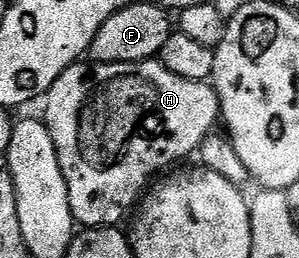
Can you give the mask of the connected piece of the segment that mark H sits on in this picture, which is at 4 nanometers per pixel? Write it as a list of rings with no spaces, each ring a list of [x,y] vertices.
[[[156,58],[139,60],[137,64],[84,63],[85,62],[77,62],[70,65],[70,67],[56,79],[54,86],[47,92],[46,99],[43,101],[45,104],[42,119],[44,123],[48,125],[48,133],[54,142],[54,150],[58,154],[60,169],[66,178],[66,190],[70,198],[70,210],[72,211],[73,221],[75,221],[77,225],[83,226],[85,229],[111,228],[119,225],[121,223],[119,220],[122,219],[124,215],[127,217],[129,213],[137,207],[138,201],[145,195],[146,189],[161,173],[176,166],[171,166],[171,164],[176,164],[179,160],[186,159],[191,152],[192,155],[199,153],[200,145],[203,144],[208,136],[213,135],[215,128],[212,127],[218,124],[218,121],[221,119],[220,99],[216,97],[216,90],[212,87],[211,83],[202,80],[178,78],[178,74],[170,74],[170,70],[166,70],[166,66],[160,63],[159,59]]]

